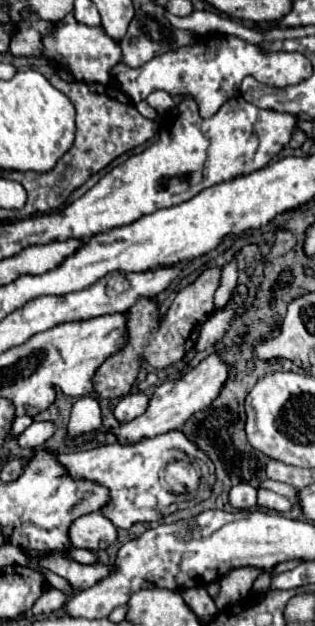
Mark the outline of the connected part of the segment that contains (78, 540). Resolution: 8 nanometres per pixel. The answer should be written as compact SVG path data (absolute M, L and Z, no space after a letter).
M101 513L79 517L79 521L71 525L73 547L99 551L99 549L107 549L115 541L117 541L117 527Z

